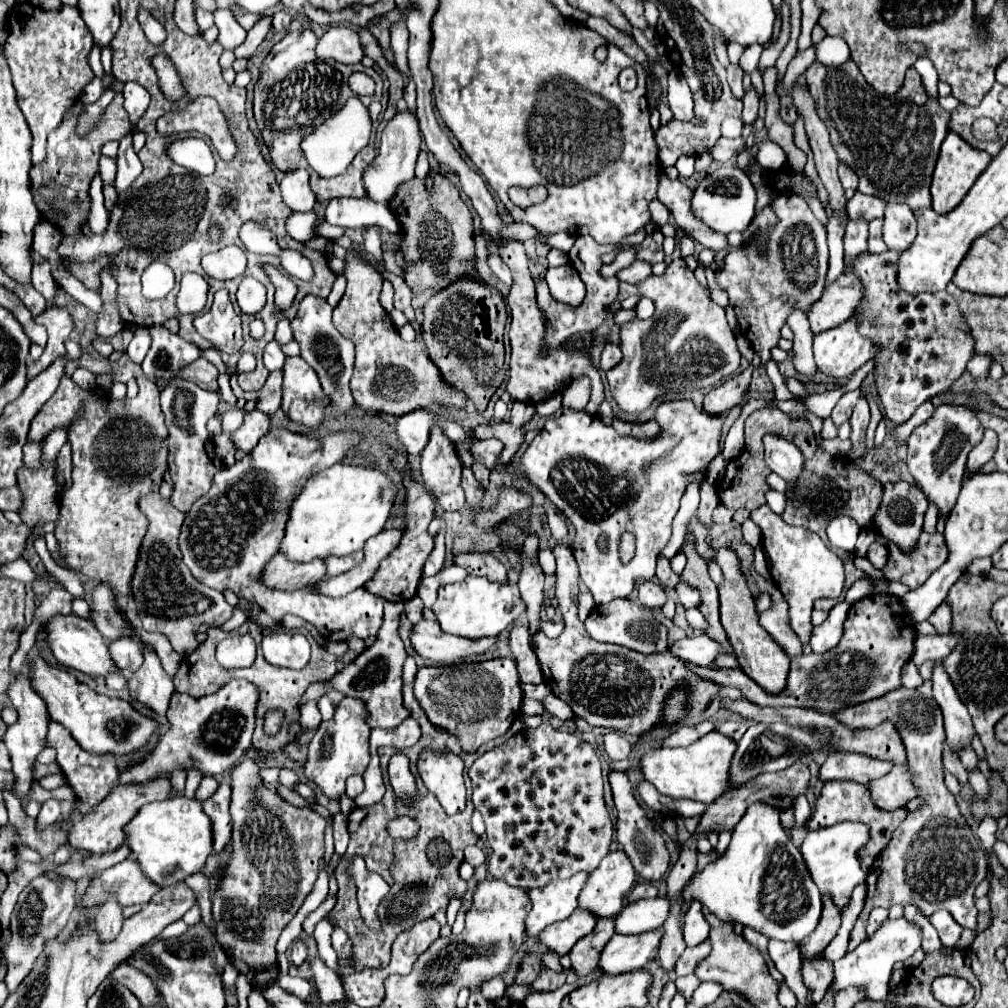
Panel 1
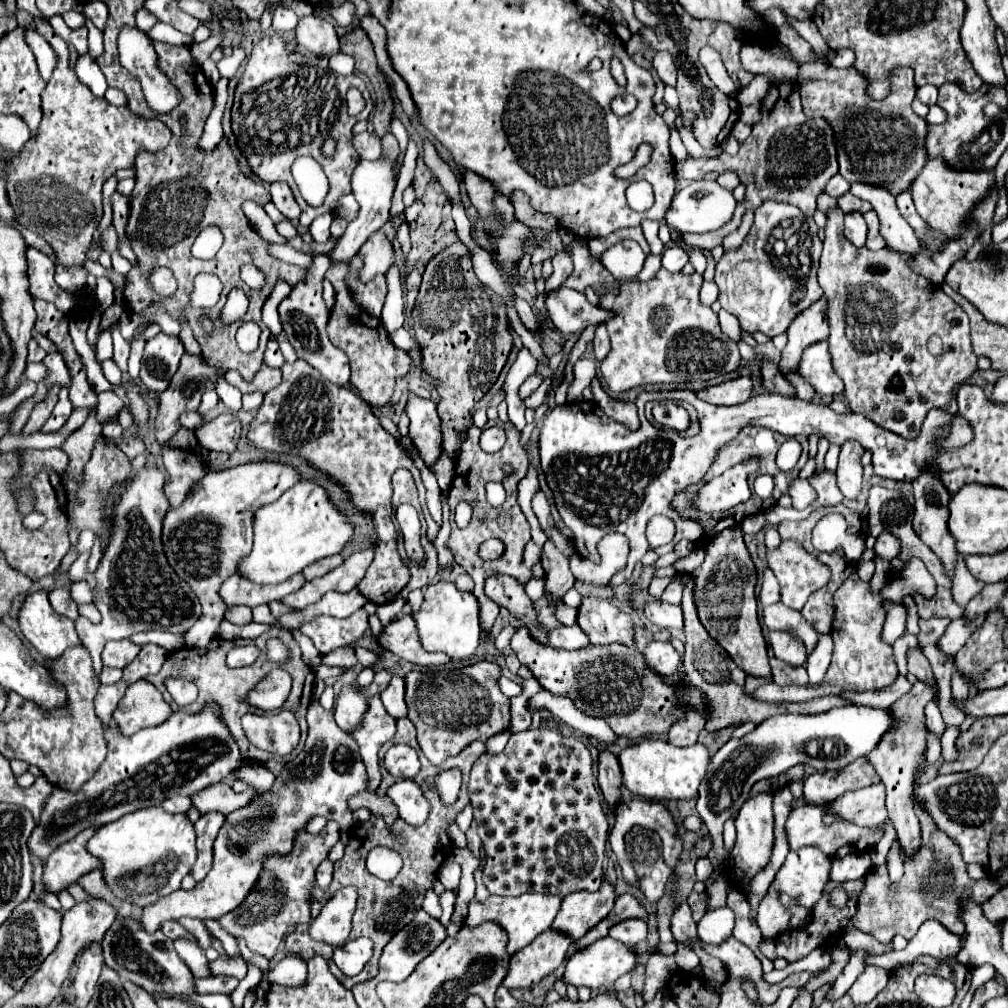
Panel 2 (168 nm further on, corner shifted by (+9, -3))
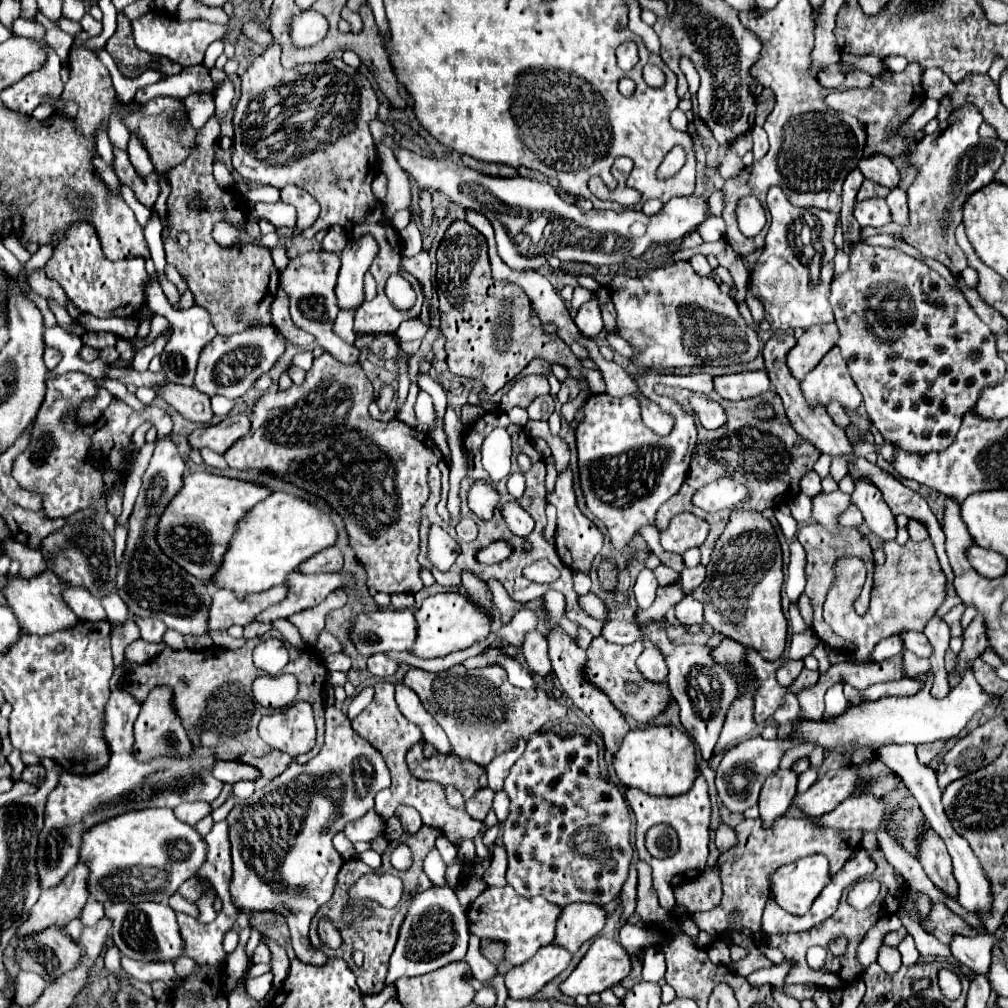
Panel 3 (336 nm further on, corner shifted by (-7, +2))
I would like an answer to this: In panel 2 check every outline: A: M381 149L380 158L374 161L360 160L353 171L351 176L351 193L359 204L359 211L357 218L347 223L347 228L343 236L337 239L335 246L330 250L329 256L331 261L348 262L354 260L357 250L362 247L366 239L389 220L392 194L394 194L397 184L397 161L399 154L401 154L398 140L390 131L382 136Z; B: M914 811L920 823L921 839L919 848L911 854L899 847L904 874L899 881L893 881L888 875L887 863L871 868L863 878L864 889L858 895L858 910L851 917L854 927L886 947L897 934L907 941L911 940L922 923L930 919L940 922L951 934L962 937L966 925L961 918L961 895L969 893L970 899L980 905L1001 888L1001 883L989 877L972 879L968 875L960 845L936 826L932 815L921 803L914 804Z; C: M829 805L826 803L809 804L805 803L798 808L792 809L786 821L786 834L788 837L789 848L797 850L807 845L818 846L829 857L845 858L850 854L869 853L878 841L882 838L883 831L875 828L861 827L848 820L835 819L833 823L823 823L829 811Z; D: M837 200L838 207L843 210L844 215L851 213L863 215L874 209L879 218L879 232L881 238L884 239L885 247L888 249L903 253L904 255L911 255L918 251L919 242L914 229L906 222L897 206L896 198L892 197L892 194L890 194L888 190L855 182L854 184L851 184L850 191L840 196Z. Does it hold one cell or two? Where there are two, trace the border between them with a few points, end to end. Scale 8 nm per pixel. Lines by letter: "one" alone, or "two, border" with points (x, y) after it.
A: one
B: one
C: one
D: two, border (848, 191), (866, 200), (872, 209)

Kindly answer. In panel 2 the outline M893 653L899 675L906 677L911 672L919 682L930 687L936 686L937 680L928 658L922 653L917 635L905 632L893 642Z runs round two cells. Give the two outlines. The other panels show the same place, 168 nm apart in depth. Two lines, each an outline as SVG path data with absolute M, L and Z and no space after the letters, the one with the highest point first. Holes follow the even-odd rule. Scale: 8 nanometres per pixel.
M905 632L901 634L898 639L893 642L893 653L896 659L897 670L899 670L899 675L906 677L908 674L908 653L912 649L921 650L919 644L919 638L917 635Z
M912 649L908 653L908 670L919 682L930 687L936 686L937 680L934 677L934 672L928 658L924 657L922 650Z

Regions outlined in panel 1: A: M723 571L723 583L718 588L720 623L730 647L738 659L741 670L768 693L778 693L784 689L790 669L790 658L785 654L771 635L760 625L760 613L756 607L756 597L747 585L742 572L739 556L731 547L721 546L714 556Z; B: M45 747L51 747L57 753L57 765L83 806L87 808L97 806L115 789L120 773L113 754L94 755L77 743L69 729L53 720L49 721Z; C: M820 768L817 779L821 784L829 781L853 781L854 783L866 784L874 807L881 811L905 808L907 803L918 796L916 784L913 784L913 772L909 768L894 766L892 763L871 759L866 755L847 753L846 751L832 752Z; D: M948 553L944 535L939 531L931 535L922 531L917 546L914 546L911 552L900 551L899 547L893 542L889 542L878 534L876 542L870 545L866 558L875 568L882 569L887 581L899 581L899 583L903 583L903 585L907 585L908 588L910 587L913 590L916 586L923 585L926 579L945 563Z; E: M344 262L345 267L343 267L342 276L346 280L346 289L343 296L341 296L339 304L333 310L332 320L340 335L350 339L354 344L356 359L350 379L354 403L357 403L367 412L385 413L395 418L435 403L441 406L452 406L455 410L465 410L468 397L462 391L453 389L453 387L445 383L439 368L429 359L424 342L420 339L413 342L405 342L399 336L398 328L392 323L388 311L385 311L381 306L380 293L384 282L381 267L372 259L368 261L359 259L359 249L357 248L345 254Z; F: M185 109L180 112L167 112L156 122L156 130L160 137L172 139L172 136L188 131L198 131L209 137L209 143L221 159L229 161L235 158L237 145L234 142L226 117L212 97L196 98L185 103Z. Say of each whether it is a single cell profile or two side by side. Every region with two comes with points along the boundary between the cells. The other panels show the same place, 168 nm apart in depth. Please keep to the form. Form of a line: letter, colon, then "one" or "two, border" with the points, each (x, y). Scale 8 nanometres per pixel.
A: one
B: one
C: two, border (894, 766), (886, 774), (865, 783)
D: two, border (876, 541), (884, 542), (888, 548), (886, 563), (882, 568)
E: one
F: one

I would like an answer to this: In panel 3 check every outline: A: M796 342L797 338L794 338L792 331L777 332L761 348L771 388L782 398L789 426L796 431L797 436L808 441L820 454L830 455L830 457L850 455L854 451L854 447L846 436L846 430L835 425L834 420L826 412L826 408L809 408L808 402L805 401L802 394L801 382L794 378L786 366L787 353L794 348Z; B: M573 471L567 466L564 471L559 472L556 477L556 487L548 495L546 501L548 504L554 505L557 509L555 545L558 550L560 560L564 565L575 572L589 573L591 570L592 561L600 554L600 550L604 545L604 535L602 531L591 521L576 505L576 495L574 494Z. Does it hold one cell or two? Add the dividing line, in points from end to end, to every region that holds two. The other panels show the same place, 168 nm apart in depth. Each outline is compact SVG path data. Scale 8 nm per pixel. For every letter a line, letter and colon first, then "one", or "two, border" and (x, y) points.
A: one
B: one

